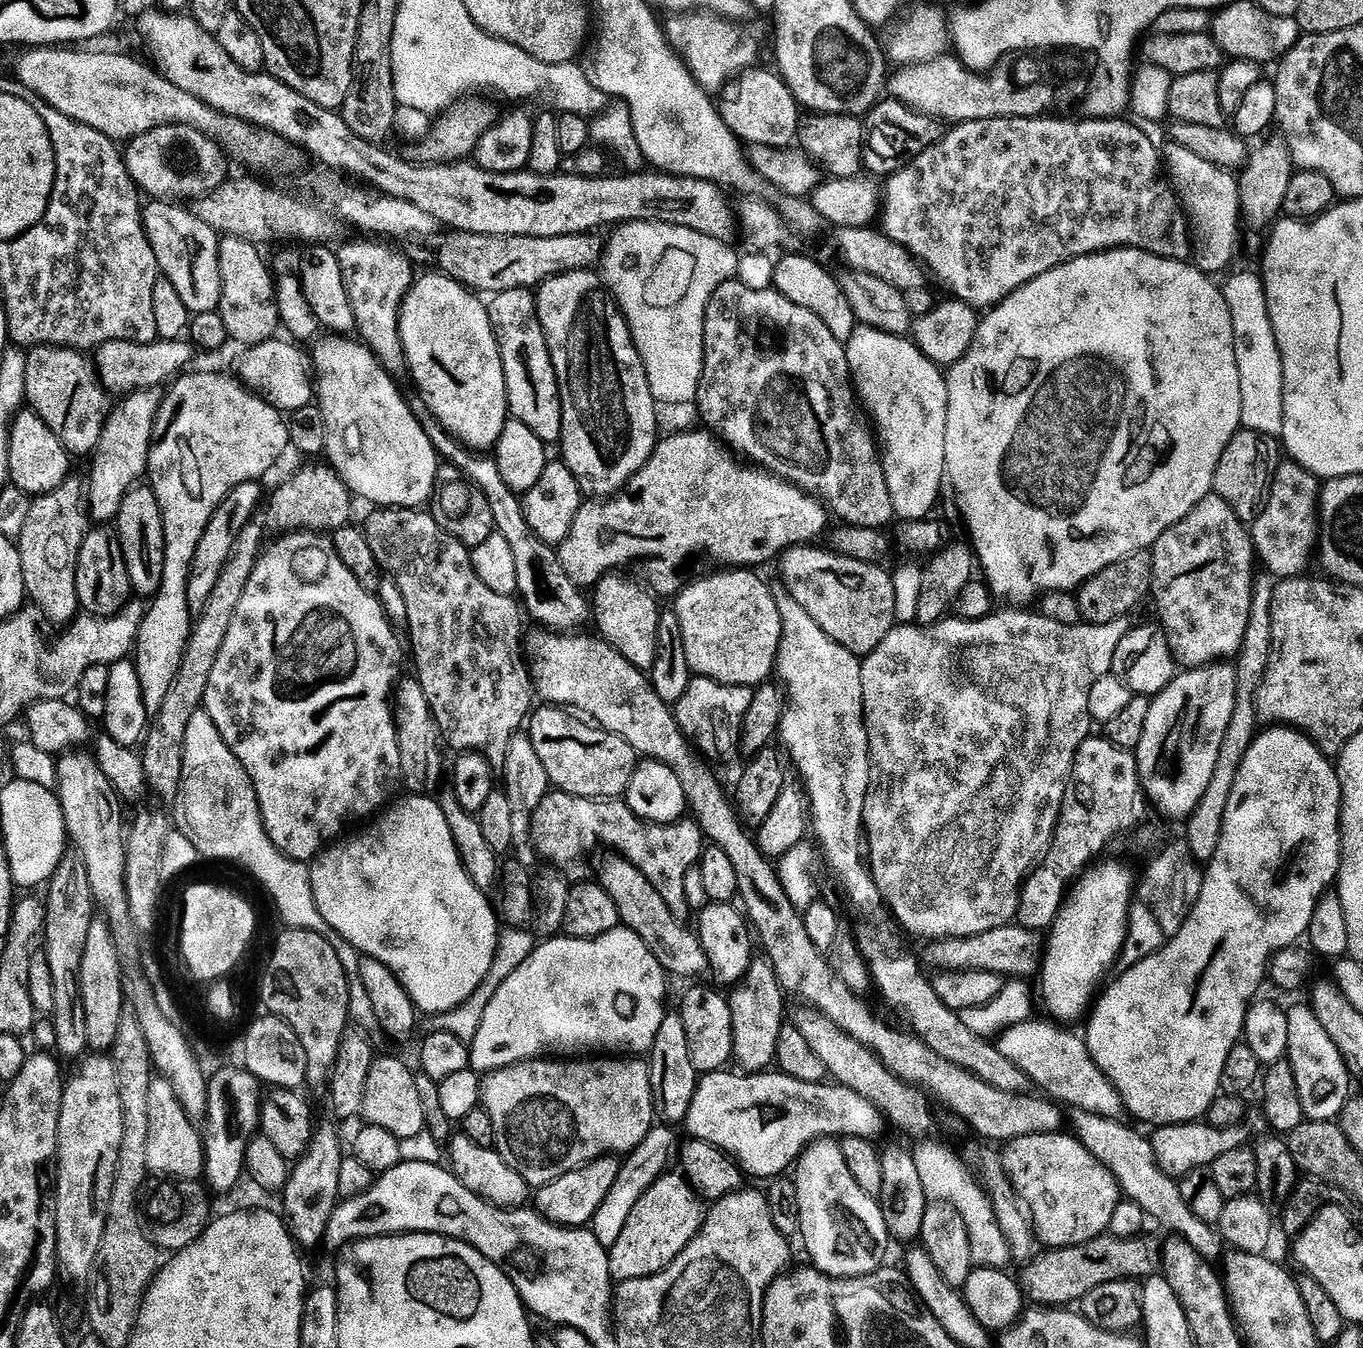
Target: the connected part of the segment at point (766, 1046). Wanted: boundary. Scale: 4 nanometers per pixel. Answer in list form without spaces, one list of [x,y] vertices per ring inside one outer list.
[[[753,963],[748,975],[731,989],[732,1022],[735,1036],[738,1037],[738,1064],[773,1065],[777,1052],[778,1031],[786,1023],[786,1008],[780,1001],[782,989],[771,964]]]

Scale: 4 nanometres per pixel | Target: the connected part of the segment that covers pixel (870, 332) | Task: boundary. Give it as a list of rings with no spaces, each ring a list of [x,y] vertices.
[[[867,326],[857,327],[854,335],[846,341],[848,349],[848,371],[850,373],[851,383],[854,385],[854,391],[858,397],[859,403],[866,409],[871,423],[874,425],[875,435],[878,437],[879,447],[882,449],[882,463],[884,473],[886,474],[886,486],[890,490],[890,502],[892,503],[893,513],[900,516],[904,522],[914,520],[923,520],[931,517],[932,507],[941,499],[940,487],[945,487],[946,473],[944,463],[946,462],[946,414],[948,413],[948,382],[945,373],[937,365],[932,364],[925,358],[920,349],[916,347],[911,339],[902,336],[891,336],[888,332],[879,332],[877,328]]]

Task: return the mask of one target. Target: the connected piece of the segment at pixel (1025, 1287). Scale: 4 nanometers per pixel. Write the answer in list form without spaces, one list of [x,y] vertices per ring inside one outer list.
[[[1105,1234],[1096,1236],[1090,1242],[1080,1243],[1074,1247],[1055,1248],[1042,1252],[1042,1255],[1035,1255],[1028,1263],[1030,1263],[1018,1275],[1018,1283],[1020,1292],[1023,1294],[1025,1301],[1032,1306],[1062,1308],[1077,1303],[1090,1290],[1096,1289],[1100,1285],[1113,1284],[1123,1280],[1132,1280],[1134,1278],[1147,1278],[1153,1275],[1155,1271],[1152,1256],[1147,1250],[1140,1246],[1137,1239],[1122,1240]]]

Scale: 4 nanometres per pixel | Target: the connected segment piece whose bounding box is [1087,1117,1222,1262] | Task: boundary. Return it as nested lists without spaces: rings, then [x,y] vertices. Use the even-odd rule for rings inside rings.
[[[1104,1117],[1095,1118],[1091,1123],[1100,1140],[1089,1139],[1088,1148],[1116,1175],[1123,1195],[1129,1201],[1137,1203],[1149,1219],[1154,1218],[1169,1228],[1172,1234],[1183,1238],[1206,1262],[1215,1261],[1215,1256],[1221,1255],[1221,1237],[1214,1231],[1213,1225],[1194,1218],[1190,1206],[1182,1202],[1179,1183],[1174,1179],[1168,1184],[1172,1178],[1160,1171],[1153,1146],[1147,1144],[1134,1129],[1127,1128],[1127,1123],[1107,1120]]]

